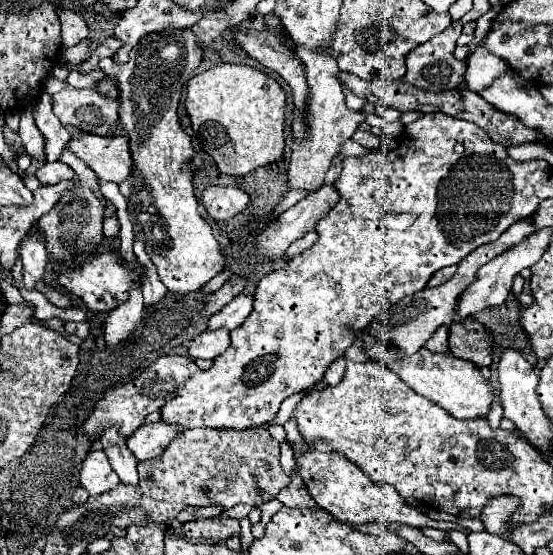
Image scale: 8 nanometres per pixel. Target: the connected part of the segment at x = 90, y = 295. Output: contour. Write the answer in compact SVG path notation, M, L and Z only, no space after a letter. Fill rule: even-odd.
M95 252L89 262L81 266L81 270L63 270L59 282L71 294L79 296L91 310L113 310L127 298L131 280L137 280L141 274L143 268L139 268L139 272L127 272L127 268L123 268L123 262L119 260L119 254L115 252Z

